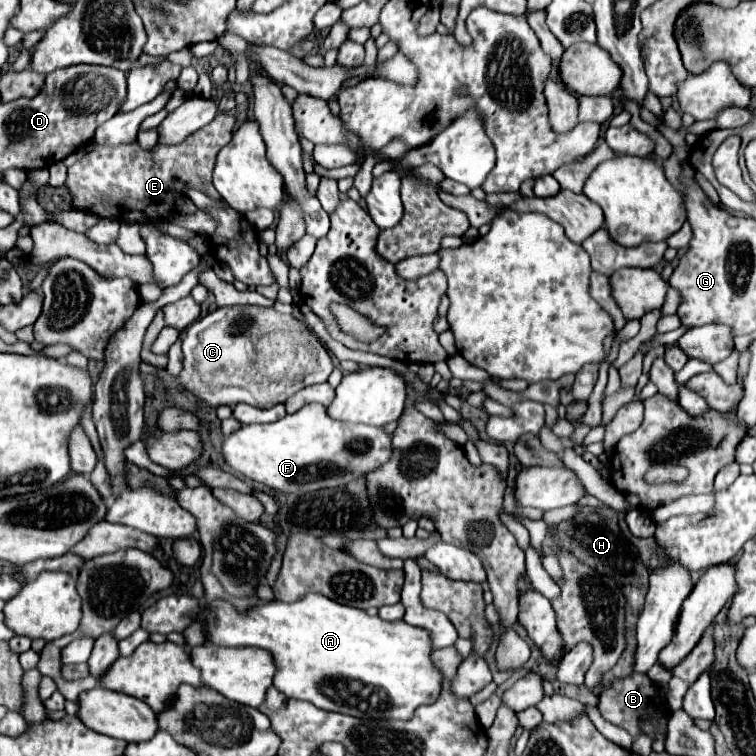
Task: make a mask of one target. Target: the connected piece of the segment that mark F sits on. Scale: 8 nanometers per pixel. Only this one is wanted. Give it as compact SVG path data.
M309 403L275 423L243 425L223 439L221 453L235 473L275 491L301 495L341 487L381 467L391 457L391 437L381 427L335 421L323 405Z

